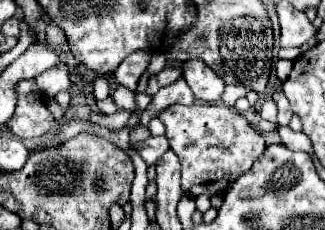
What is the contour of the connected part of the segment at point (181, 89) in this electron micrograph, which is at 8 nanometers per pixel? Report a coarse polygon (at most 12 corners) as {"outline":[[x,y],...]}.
{"outline":[[184,77],[162,87],[152,105],[140,113],[140,123],[148,121],[168,105],[192,105],[194,93]]}

